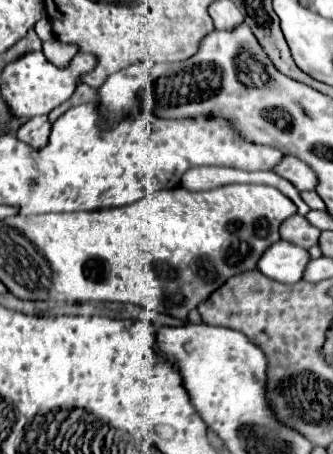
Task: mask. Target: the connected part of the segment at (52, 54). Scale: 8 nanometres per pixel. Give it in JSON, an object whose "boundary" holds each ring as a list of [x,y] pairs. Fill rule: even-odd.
{"boundary":[[[50,38],[48,42],[44,42],[44,56],[52,62],[52,64],[58,64],[60,68],[68,64],[70,58],[74,58],[78,52],[78,46],[70,46],[70,44],[64,44],[56,38]]]}

